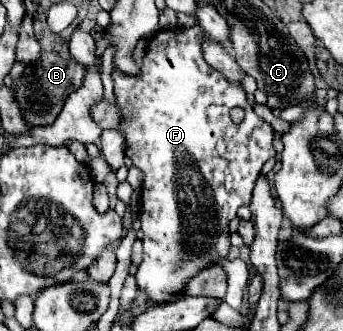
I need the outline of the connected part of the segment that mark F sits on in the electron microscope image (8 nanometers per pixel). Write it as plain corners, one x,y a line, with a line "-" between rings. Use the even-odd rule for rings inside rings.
199,25
159,31
143,57
141,75
123,77
119,71
113,71
115,97
123,109
121,127
127,141
125,153
133,165
145,173
139,209
145,255
135,279
137,287
147,293
147,301
153,305
177,301
177,297
183,295
187,281
229,255
229,221
237,215
239,207
251,203
253,185
263,163
269,157
275,157
271,125
255,115
245,99
243,87
229,83
219,71
205,63
201,37
203,29
-
235,105
245,109
245,119
239,125
233,125
229,117
229,111

